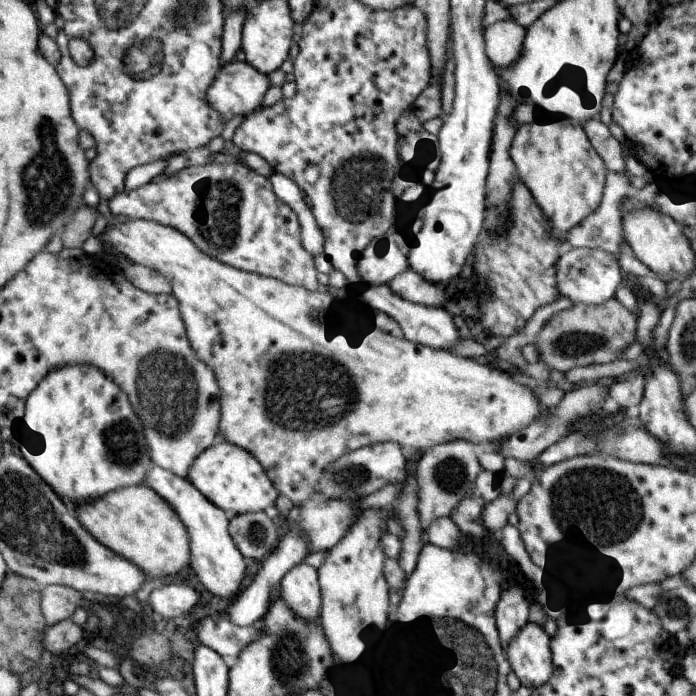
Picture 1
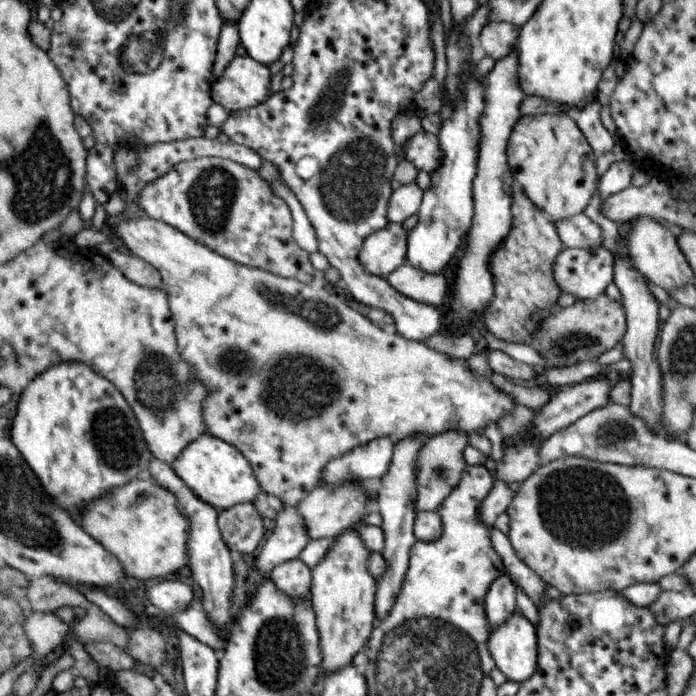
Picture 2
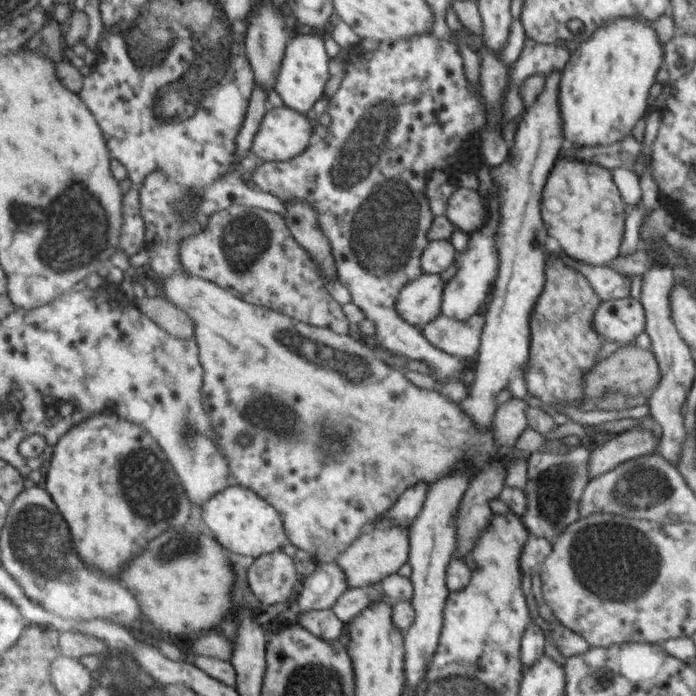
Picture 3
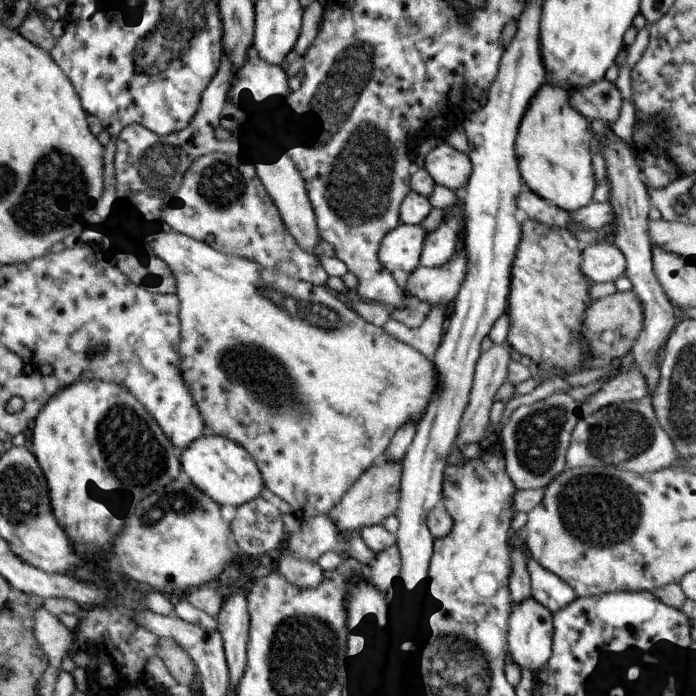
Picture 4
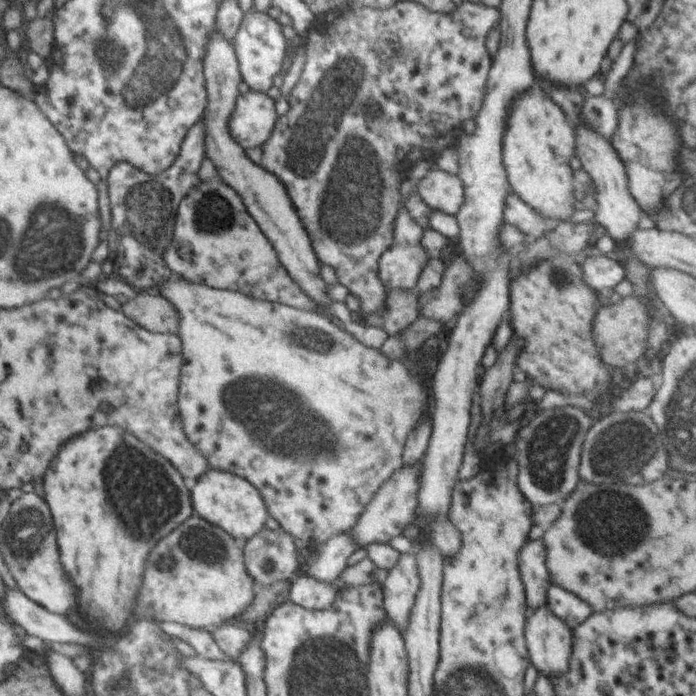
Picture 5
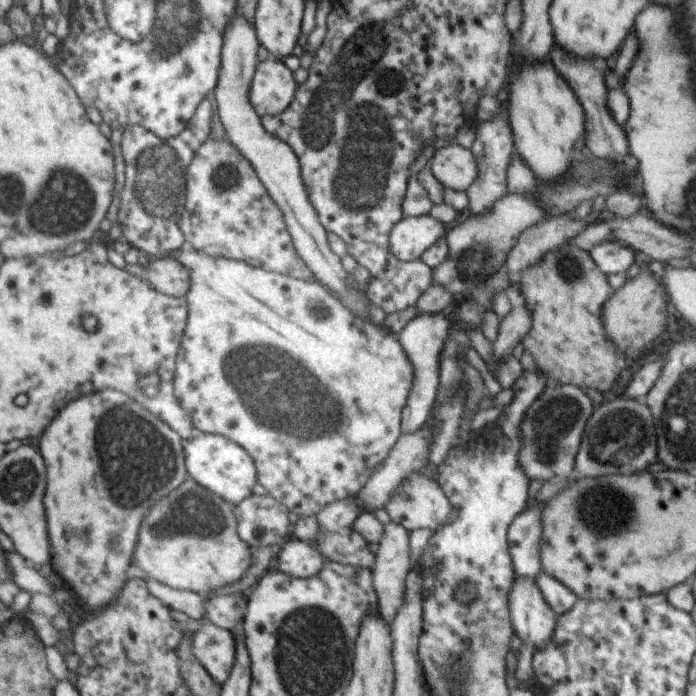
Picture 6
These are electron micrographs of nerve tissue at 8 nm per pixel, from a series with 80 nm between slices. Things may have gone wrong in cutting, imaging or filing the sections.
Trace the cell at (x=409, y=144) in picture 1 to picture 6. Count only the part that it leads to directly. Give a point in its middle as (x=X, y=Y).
(x=455, y=166)

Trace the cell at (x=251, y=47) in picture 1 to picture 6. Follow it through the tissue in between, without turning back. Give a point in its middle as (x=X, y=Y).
(x=278, y=22)

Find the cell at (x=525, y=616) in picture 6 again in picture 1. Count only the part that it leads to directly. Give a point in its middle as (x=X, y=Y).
(x=530, y=653)

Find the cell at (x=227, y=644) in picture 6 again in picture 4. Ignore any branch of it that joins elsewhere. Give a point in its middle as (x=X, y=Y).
(x=206, y=647)

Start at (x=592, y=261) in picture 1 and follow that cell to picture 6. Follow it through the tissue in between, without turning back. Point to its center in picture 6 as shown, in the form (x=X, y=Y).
(x=610, y=257)

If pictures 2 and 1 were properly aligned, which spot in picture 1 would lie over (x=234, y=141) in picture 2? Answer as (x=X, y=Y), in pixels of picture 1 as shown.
(x=240, y=147)

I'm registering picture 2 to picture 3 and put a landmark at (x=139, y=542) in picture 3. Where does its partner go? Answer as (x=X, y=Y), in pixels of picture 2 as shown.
(x=109, y=492)

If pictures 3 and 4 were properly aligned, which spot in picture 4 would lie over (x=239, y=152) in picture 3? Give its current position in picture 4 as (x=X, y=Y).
(x=212, y=108)

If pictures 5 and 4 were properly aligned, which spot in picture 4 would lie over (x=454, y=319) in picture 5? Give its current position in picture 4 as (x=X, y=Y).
(x=457, y=298)

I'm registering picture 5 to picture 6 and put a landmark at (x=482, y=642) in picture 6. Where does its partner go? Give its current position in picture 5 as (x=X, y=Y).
(x=499, y=661)

